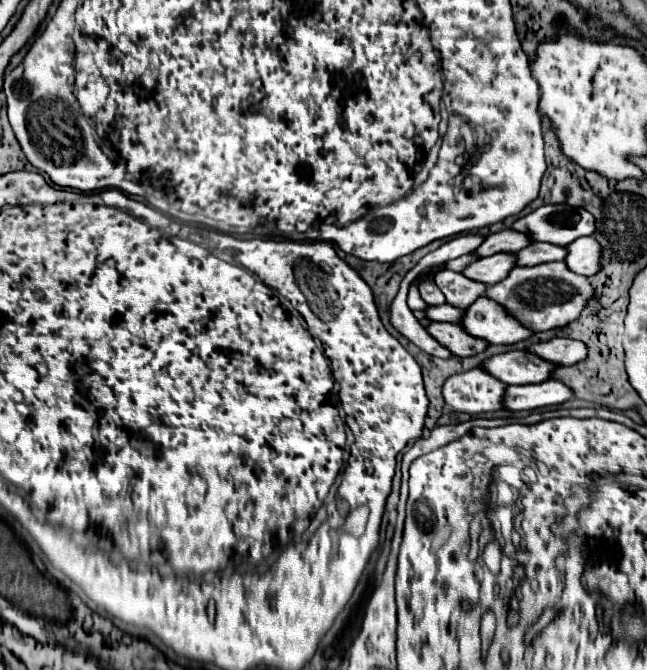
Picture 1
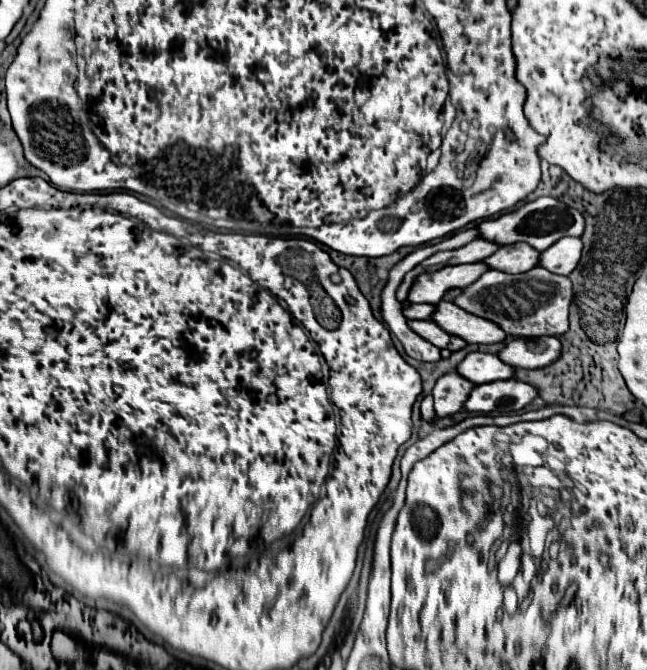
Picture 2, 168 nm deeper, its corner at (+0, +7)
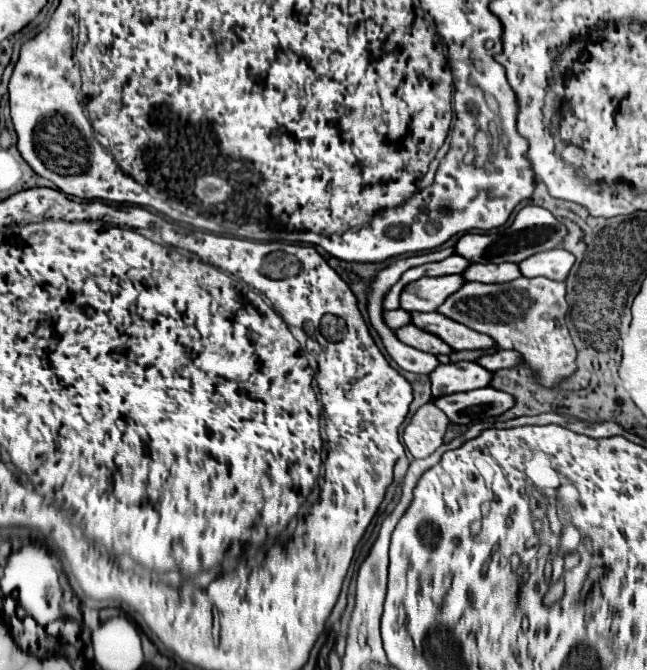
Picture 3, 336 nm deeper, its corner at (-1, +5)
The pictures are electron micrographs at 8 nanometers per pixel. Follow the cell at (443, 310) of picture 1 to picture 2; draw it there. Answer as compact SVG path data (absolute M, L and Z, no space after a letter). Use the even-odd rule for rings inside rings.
M411 304L409 308L403 310L403 314L411 320L411 318L431 318L435 312L435 304Z

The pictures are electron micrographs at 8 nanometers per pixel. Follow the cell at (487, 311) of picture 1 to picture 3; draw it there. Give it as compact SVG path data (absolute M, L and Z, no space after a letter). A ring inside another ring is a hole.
M436 312L410 314L410 322L438 336L452 350L486 350L494 346L492 338L484 334L476 334L476 330L468 330L468 326L460 326L458 322L452 322L450 318L444 318L442 314Z

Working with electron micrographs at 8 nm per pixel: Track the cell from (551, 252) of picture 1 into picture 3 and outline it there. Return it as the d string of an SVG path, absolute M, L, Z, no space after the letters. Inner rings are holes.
M470 264L462 272L464 282L482 282L482 284L504 284L520 278L516 264Z

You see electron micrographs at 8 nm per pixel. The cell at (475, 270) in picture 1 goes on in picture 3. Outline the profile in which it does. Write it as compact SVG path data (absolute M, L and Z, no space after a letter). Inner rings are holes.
M460 274L444 278L420 278L408 284L400 296L400 308L406 312L434 312L450 294L462 286Z

